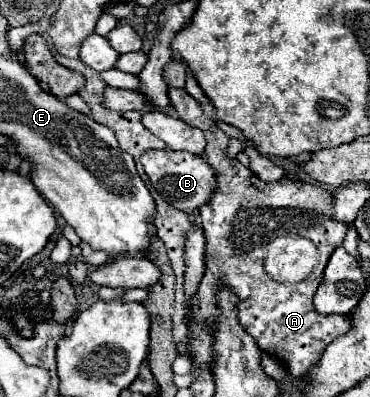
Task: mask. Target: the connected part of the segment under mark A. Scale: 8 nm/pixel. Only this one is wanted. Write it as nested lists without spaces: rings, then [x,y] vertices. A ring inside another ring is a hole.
[[[169,89],[169,99],[181,121],[187,121],[191,127],[197,127],[207,137],[205,161],[217,171],[217,187],[209,203],[199,209],[201,225],[207,233],[207,263],[205,277],[197,289],[199,299],[199,321],[209,323],[211,333],[215,329],[215,321],[209,315],[217,315],[219,309],[215,305],[217,285],[223,281],[229,285],[239,297],[239,323],[243,329],[255,339],[259,349],[271,355],[277,363],[281,363],[293,377],[301,379],[307,369],[319,361],[325,347],[339,335],[347,333],[351,323],[349,315],[319,315],[313,309],[313,295],[323,279],[323,269],[335,251],[343,243],[347,233],[347,225],[339,223],[331,217],[331,193],[313,183],[291,181],[287,177],[265,183],[249,169],[245,169],[237,159],[229,159],[225,149],[229,145],[229,137],[203,115],[199,103],[187,95],[183,89]],[[283,233],[297,233],[301,237],[311,239],[319,249],[319,265],[313,273],[293,285],[283,285],[273,281],[263,269],[263,251],[271,237]]]

